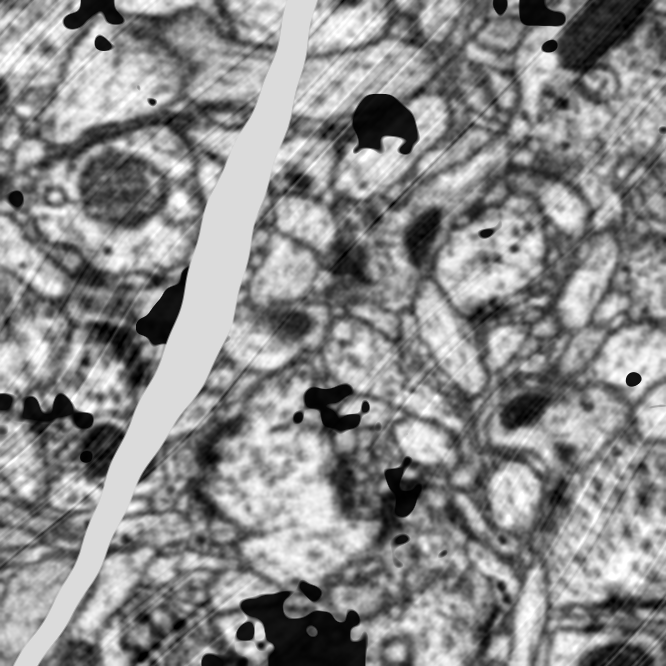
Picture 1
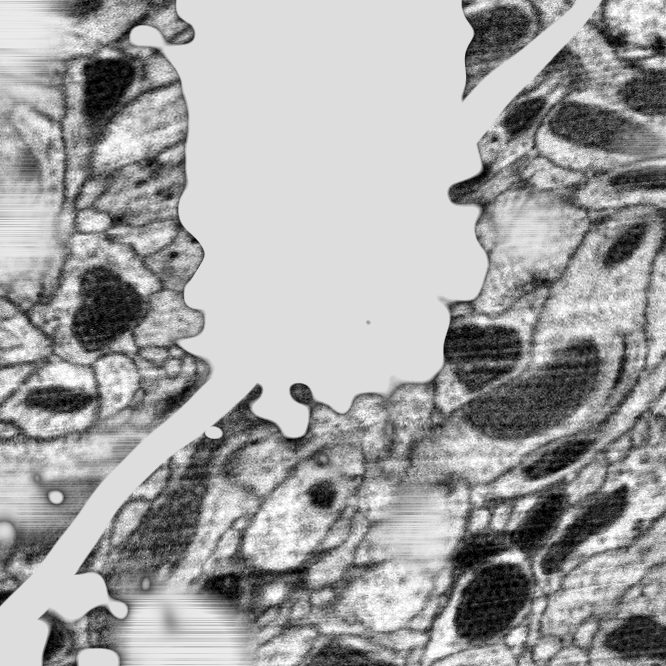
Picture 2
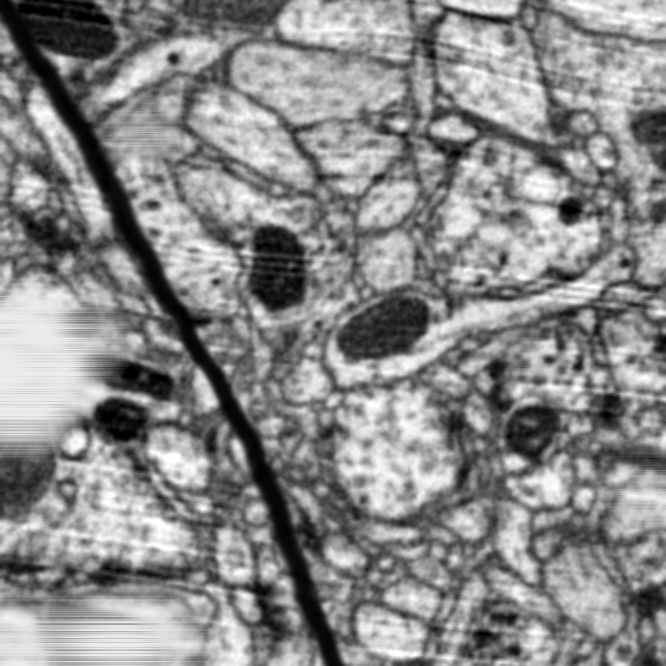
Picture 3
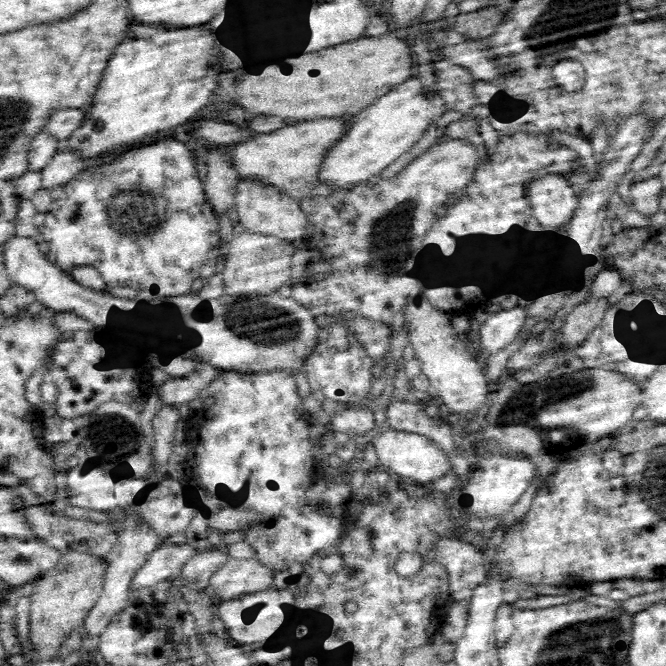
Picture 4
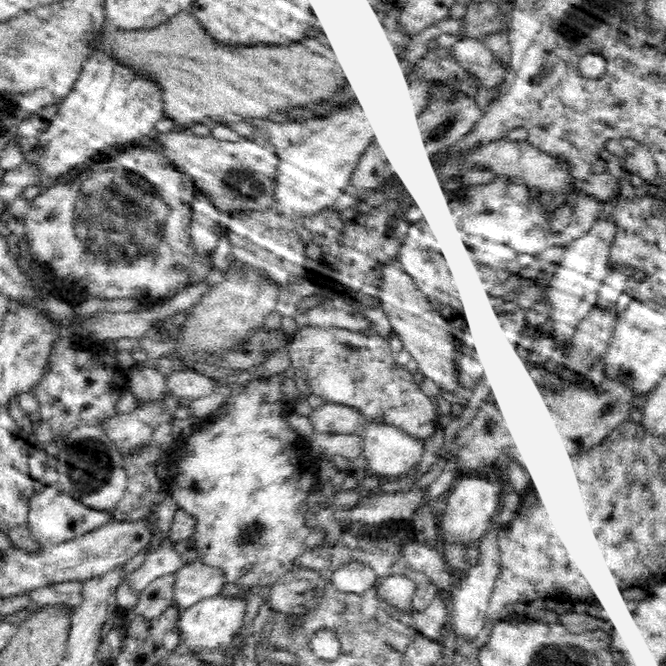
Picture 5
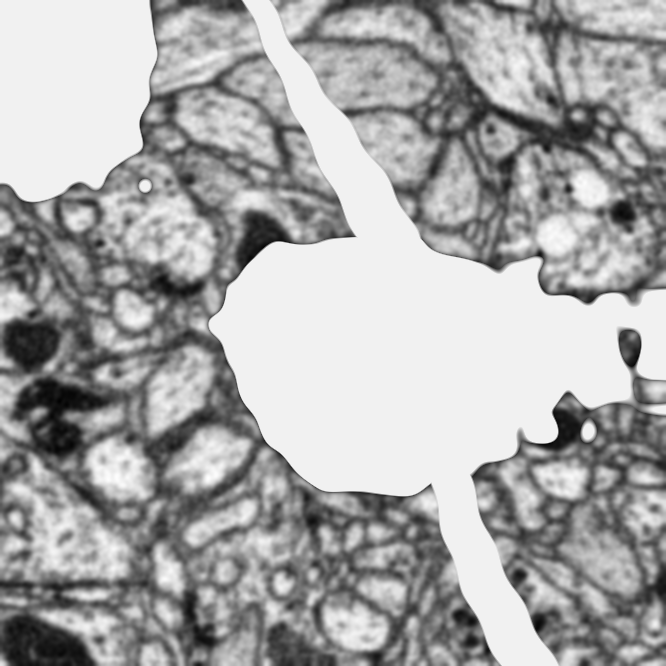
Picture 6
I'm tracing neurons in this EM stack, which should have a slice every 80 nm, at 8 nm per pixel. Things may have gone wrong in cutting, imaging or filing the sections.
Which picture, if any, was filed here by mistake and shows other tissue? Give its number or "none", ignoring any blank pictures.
2

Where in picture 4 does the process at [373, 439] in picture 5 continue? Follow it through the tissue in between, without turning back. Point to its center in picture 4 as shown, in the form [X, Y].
[414, 458]

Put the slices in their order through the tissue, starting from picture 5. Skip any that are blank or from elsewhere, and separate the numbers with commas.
5, 1, 4, 3, 6

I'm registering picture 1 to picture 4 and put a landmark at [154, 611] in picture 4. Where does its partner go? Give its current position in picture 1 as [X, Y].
[151, 615]

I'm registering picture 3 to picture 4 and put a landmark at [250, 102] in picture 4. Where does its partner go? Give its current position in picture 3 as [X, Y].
[410, 95]

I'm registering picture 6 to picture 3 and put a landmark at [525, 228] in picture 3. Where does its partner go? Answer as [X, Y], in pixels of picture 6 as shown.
[583, 232]

